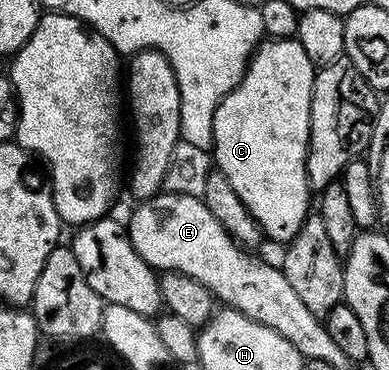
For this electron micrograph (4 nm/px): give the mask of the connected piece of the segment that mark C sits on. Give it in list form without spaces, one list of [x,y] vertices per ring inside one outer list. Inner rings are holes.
[[[265,39],[256,46],[256,51],[253,53],[252,58],[249,59],[248,69],[242,75],[240,82],[224,96],[222,103],[218,107],[218,111],[214,111],[214,139],[212,140],[211,152],[214,154],[215,168],[220,169],[222,175],[226,175],[226,179],[230,179],[230,187],[234,187],[234,192],[238,195],[238,199],[242,199],[242,203],[246,203],[246,211],[250,211],[252,218],[260,224],[260,232],[267,240],[269,237],[270,240],[281,241],[281,243],[292,241],[294,235],[298,235],[302,223],[310,215],[310,209],[308,209],[308,196],[310,196],[310,190],[308,187],[306,159],[308,158],[308,136],[310,135],[312,84],[315,78],[316,69],[312,64],[310,55],[306,55],[306,51],[302,51],[302,43],[300,41],[295,39]]]

